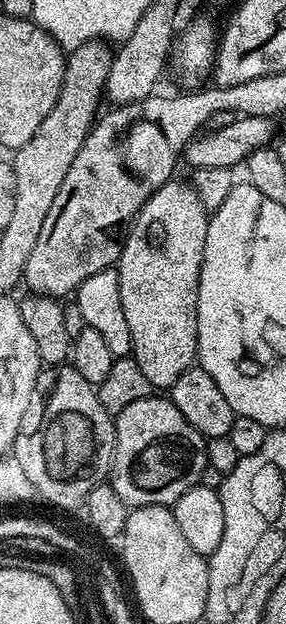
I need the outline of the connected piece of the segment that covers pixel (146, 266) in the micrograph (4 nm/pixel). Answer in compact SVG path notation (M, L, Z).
M172 180L145 200L121 242L117 269L121 308L125 308L129 336L133 336L130 357L137 360L153 388L171 387L199 352L197 292L208 217L194 188L186 181Z

